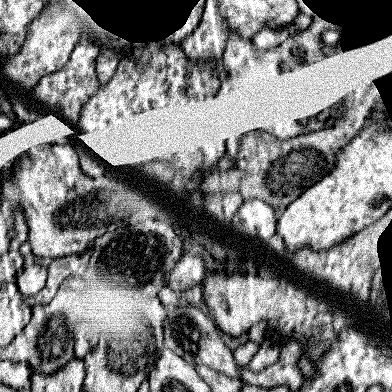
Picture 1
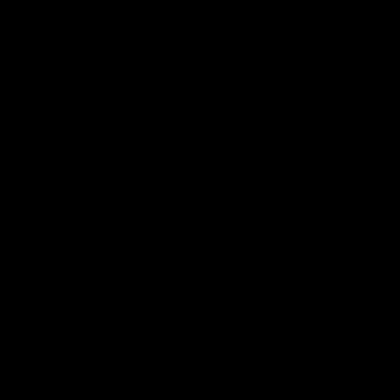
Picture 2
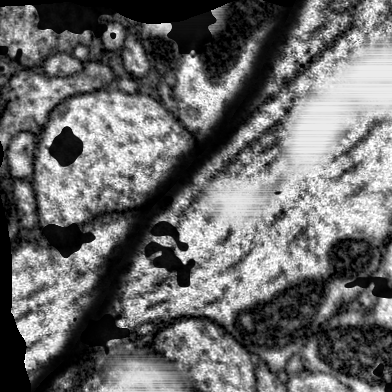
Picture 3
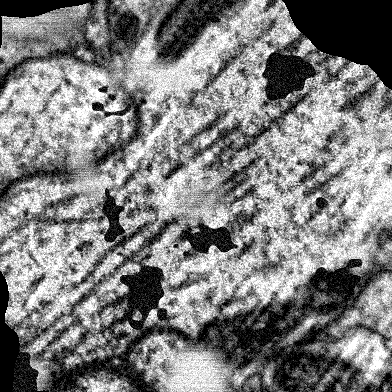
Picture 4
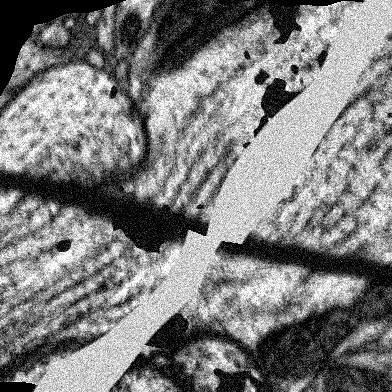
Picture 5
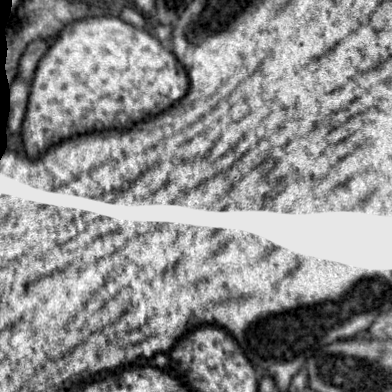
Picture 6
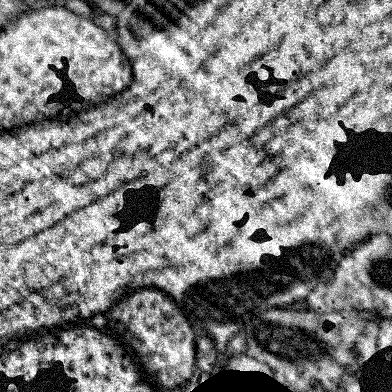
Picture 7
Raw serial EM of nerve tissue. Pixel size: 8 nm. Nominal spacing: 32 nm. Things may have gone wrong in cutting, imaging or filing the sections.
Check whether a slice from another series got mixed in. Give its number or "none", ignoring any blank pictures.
1

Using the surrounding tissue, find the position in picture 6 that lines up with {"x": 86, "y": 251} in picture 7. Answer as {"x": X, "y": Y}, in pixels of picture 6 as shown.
{"x": 147, "y": 283}

